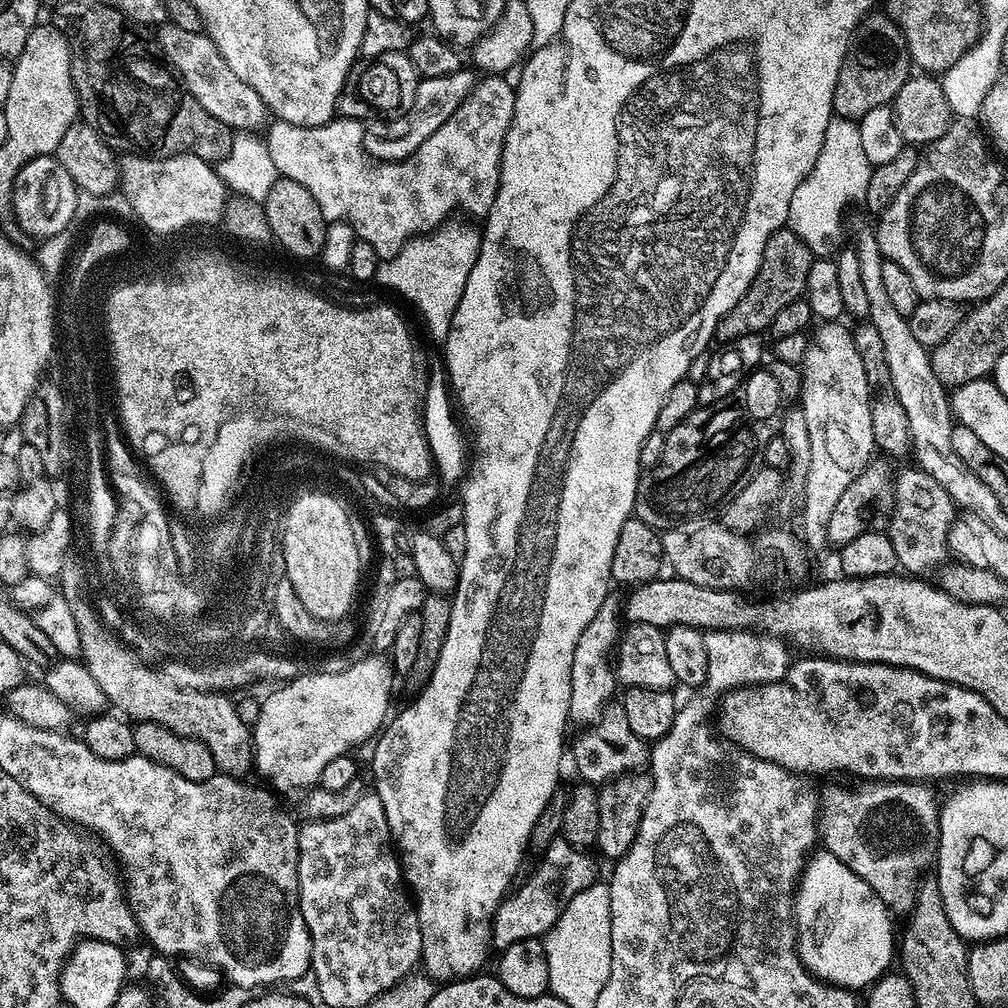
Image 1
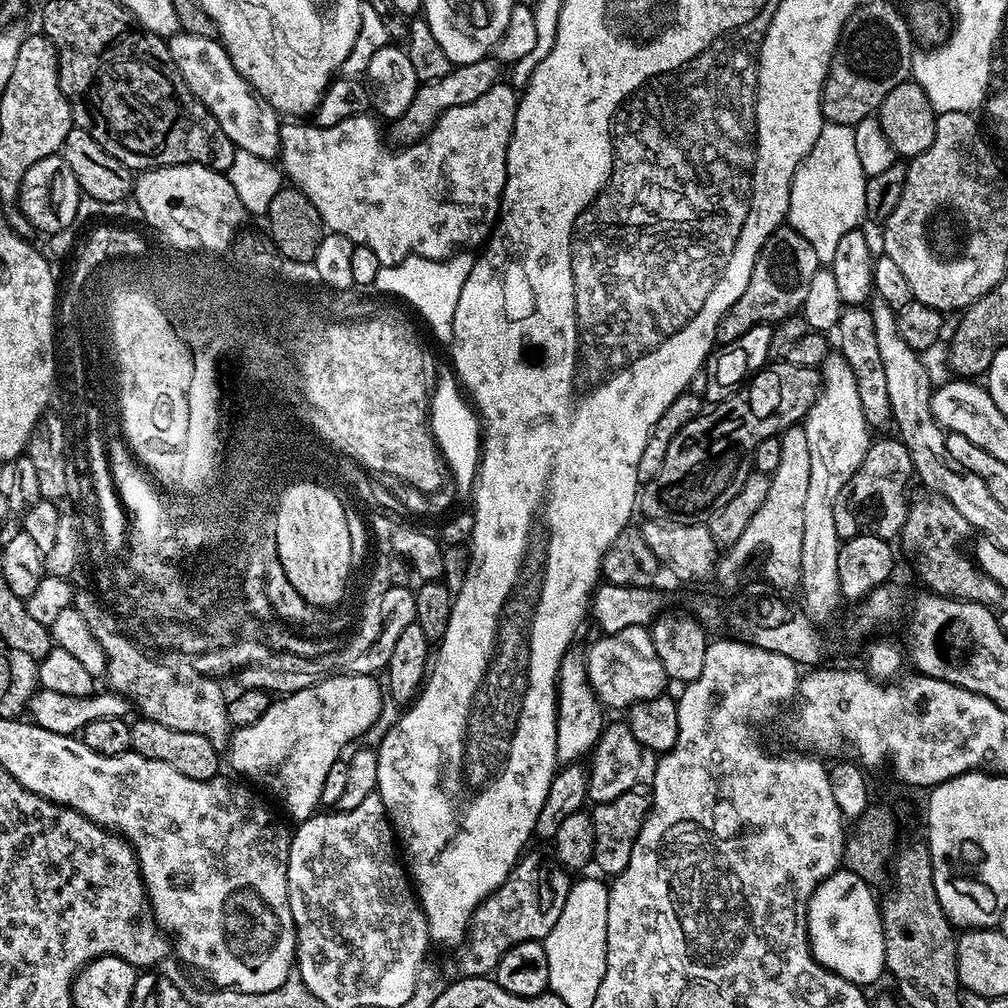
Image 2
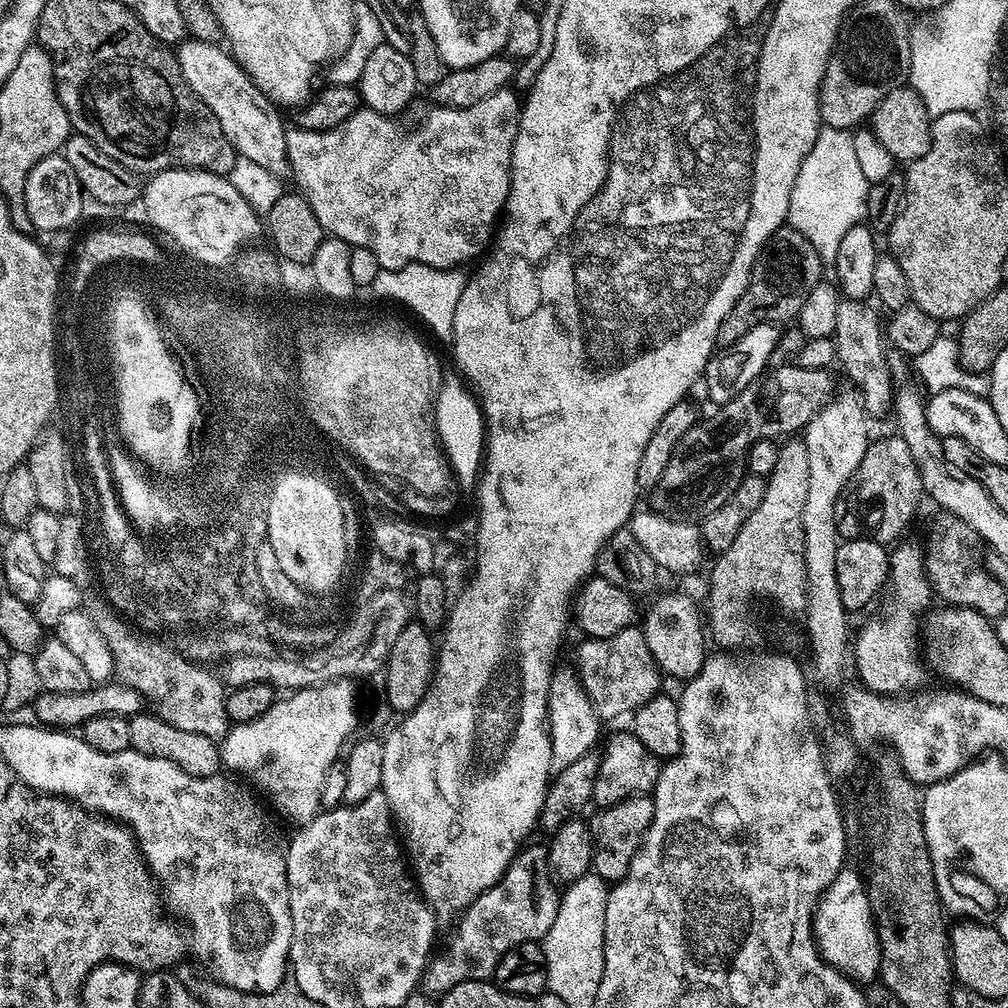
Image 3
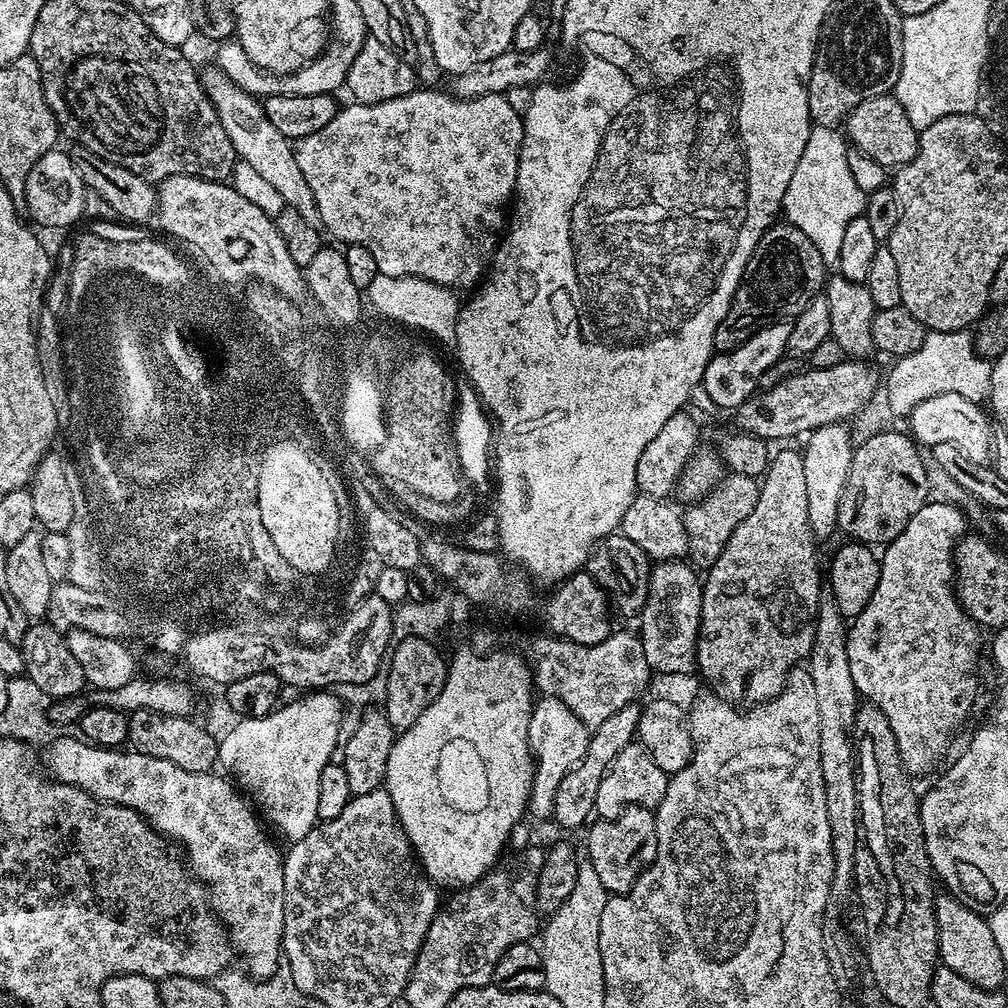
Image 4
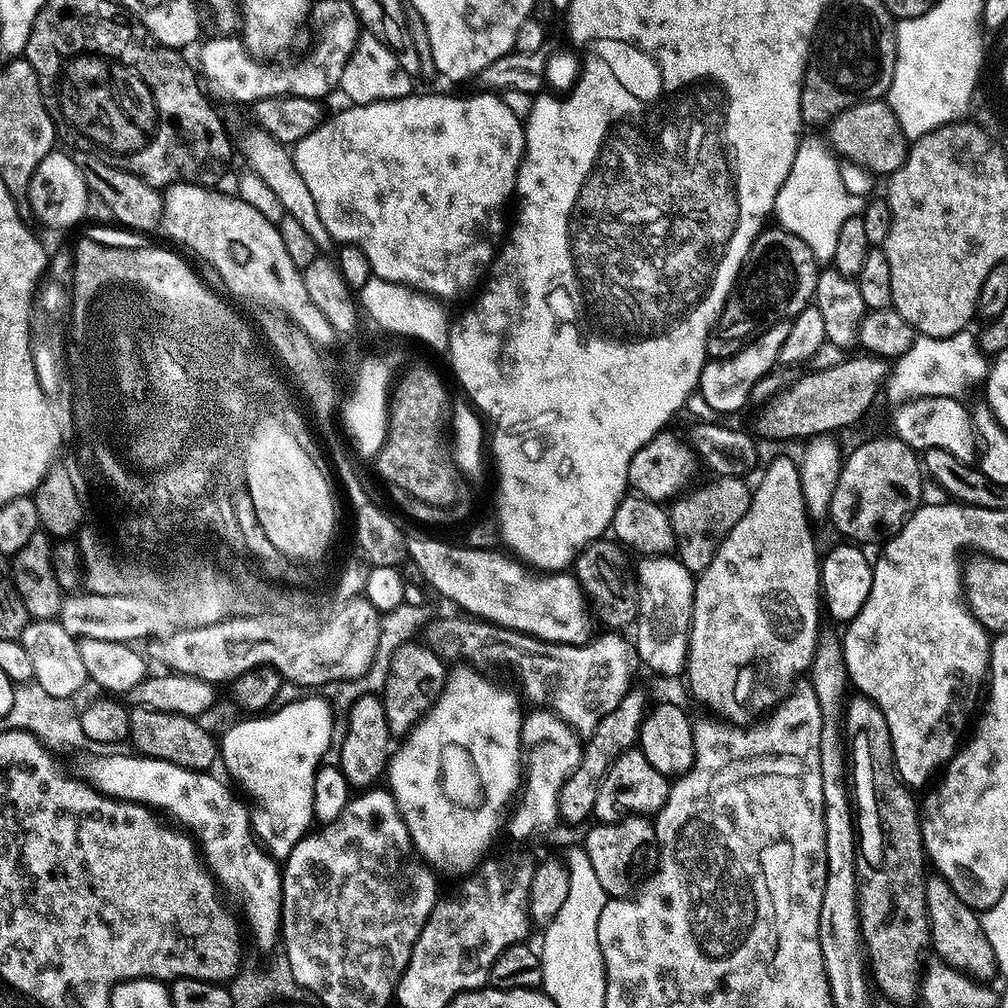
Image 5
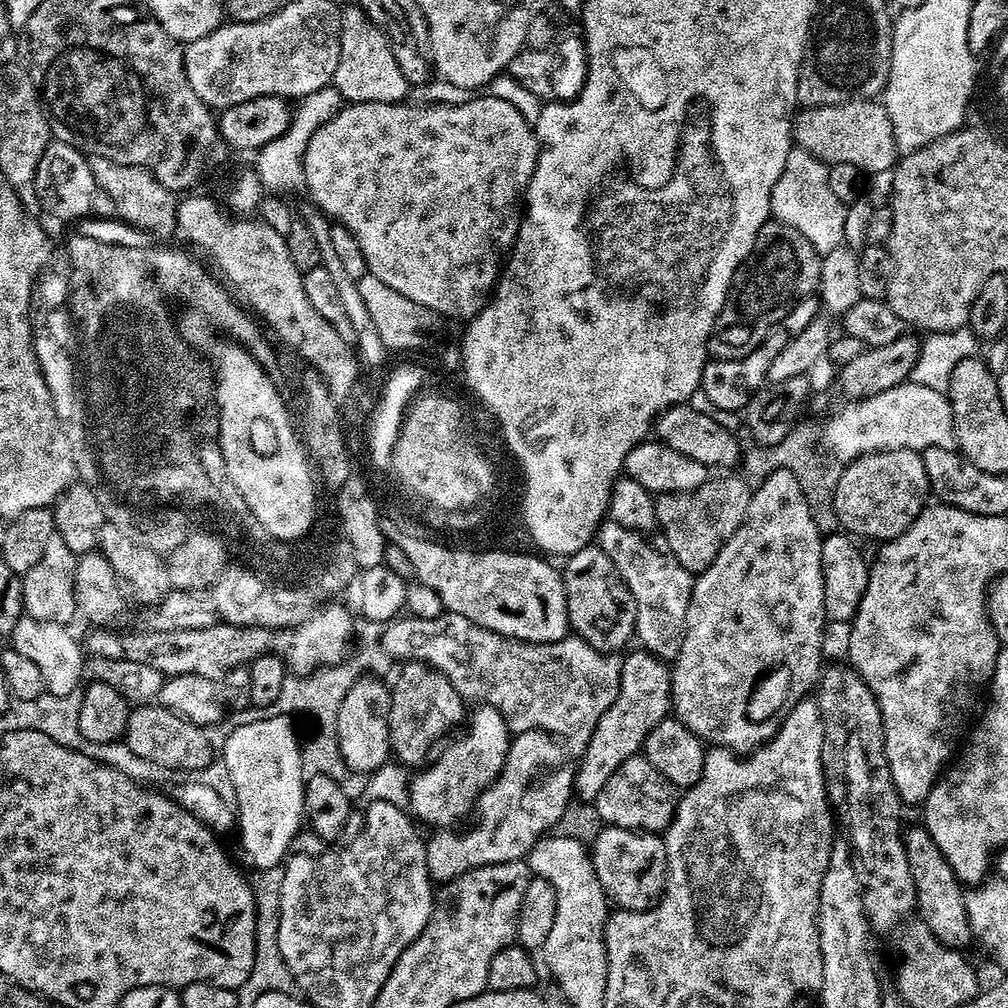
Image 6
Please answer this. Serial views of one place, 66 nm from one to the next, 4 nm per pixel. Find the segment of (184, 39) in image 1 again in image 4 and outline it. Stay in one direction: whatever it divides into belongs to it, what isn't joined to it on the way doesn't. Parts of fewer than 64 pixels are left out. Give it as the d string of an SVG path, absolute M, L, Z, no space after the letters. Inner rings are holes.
M211 66L205 72L201 71L199 77L200 83L204 86L204 93L214 106L222 122L222 130L226 130L237 157L249 163L268 185L282 194L285 209L302 214L302 219L310 222L310 226L319 229L321 222L318 202L314 202L314 193L310 191L302 170L298 170L293 141L278 132L277 127L264 113L264 105L257 97L240 89L218 67Z

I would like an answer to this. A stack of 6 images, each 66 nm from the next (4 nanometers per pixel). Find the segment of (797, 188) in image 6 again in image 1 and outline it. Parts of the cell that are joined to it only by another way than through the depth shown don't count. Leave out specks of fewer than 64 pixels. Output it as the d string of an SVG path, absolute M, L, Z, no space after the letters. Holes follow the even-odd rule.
M834 118L826 126L826 138L822 138L822 150L818 150L818 162L806 174L806 178L794 190L794 198L790 198L790 210L788 211L787 227L806 242L806 246L816 258L835 257L838 249L845 243L844 236L840 231L844 228L844 211L852 203L863 201L866 194L866 186L870 186L870 174L872 163L866 158L862 150L862 141L858 134L858 123L854 120L841 120Z

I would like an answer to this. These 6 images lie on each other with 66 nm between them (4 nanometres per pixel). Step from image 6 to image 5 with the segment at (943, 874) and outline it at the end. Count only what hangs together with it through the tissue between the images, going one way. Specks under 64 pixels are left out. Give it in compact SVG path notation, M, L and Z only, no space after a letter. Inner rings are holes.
M939 874L929 875L924 881L924 886L926 888L926 910L928 911L928 935L931 951L936 951L935 955L945 964L951 965L952 968L957 968L960 972L966 972L969 976L981 982L991 981L991 976L995 977L998 969L994 958L994 950L990 950L990 942L986 942L986 934L980 925L977 909L971 908L966 902L962 902L962 898L958 898L958 894L954 894L950 882L946 882L944 877Z

